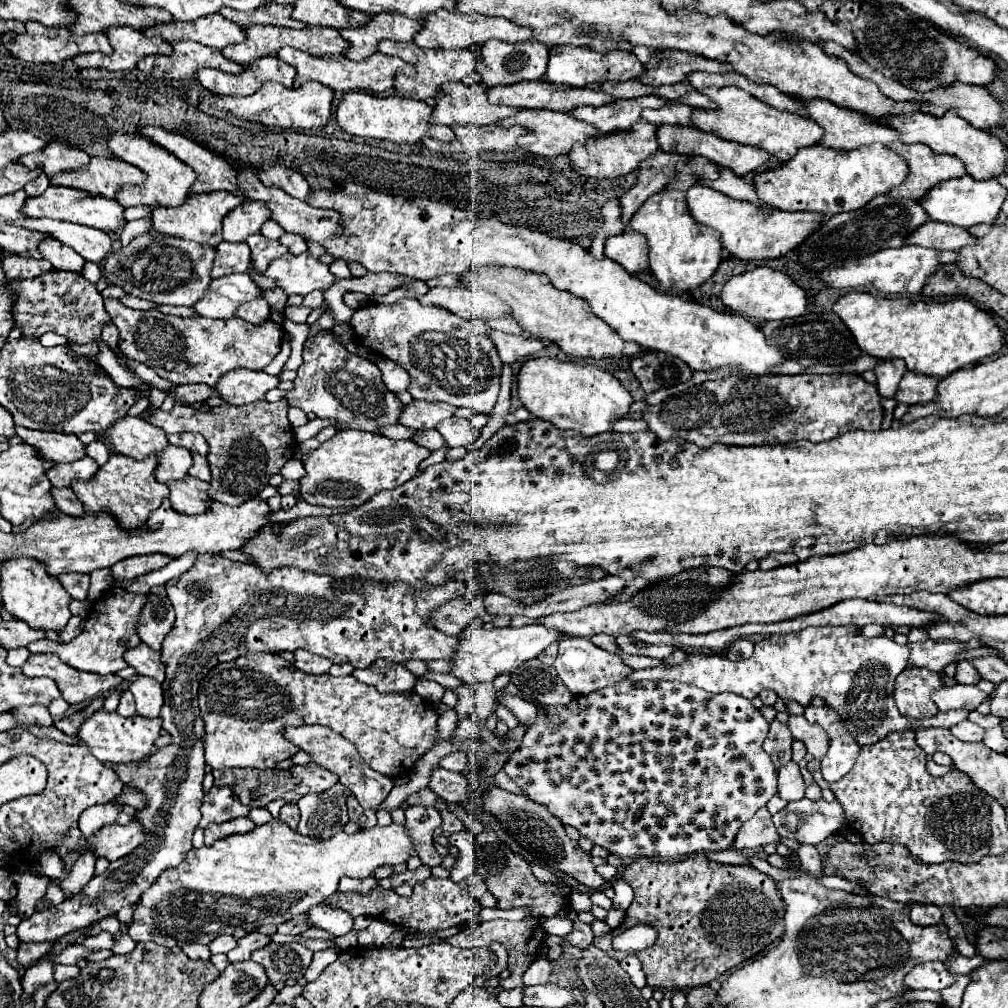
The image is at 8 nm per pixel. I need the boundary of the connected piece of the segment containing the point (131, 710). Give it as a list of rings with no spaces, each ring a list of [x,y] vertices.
[[[124,690],[116,712],[118,712],[120,716],[136,716],[136,704],[134,704],[134,696],[130,694],[130,690]]]

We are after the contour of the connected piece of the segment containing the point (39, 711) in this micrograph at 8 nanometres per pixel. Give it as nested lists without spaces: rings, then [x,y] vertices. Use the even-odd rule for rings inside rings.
[[[22,706],[12,712],[16,716],[20,716],[22,722],[26,722],[26,724],[40,724],[40,726],[54,724],[54,718],[50,716],[50,710],[46,706]]]

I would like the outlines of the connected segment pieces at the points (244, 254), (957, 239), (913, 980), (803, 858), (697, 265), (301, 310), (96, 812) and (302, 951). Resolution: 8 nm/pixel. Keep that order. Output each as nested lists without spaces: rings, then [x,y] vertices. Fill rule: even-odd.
[[[222,242],[216,248],[214,278],[222,278],[236,272],[246,272],[250,268],[250,262],[252,262],[252,256],[250,256],[250,246],[246,242],[240,242],[240,244]]]
[[[926,222],[922,230],[916,234],[910,234],[906,238],[906,244],[916,244],[916,246],[926,246],[926,248],[938,248],[938,250],[958,250],[962,246],[974,244],[976,238],[960,226],[944,224],[944,222]]]
[[[926,962],[916,966],[906,976],[908,988],[928,988],[928,990],[944,990],[956,982],[956,976],[946,968],[944,962]]]
[[[802,844],[798,850],[801,867],[811,871],[812,874],[822,873],[821,856],[816,847],[810,844]]]
[[[690,158],[682,170],[678,170],[678,182],[674,186],[654,194],[642,204],[642,210],[634,214],[634,222],[630,222],[634,232],[646,236],[650,246],[650,270],[656,276],[660,288],[664,292],[676,290],[678,294],[686,294],[690,290],[700,288],[722,262],[722,244],[714,230],[698,226],[694,218],[690,218],[686,210],[686,190],[698,182],[698,178],[714,178],[718,176],[718,166],[704,158]]]
[[[286,306],[284,316],[286,316],[288,320],[292,320],[292,322],[306,322],[306,318],[308,318],[310,312],[312,312],[312,310],[306,308],[306,306]]]
[[[106,802],[106,804],[94,804],[90,806],[90,810],[86,810],[82,814],[82,818],[79,818],[80,832],[86,836],[86,838],[92,838],[102,826],[106,824],[112,824],[116,820],[116,816],[122,812],[122,804],[116,804],[116,802]]]
[[[270,942],[260,950],[254,950],[252,960],[262,964],[270,982],[298,982],[304,978],[306,968],[312,962],[312,950],[304,944],[290,942],[290,944],[276,944]]]

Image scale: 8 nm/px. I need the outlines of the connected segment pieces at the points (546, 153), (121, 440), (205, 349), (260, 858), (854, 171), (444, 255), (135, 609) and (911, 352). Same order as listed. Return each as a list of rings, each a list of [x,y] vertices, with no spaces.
[[[520,110],[514,118],[508,118],[508,124],[520,124],[520,126],[532,130],[534,134],[522,136],[518,140],[518,144],[524,150],[528,150],[532,154],[538,154],[538,156],[544,156],[544,158],[558,158],[562,154],[568,154],[574,148],[576,142],[584,144],[590,136],[598,136],[598,130],[594,130],[592,124],[580,122],[580,120],[576,120],[570,114],[548,112],[548,110]]]
[[[132,416],[122,418],[122,422],[110,430],[110,442],[104,444],[108,448],[114,446],[114,450],[122,450],[134,460],[158,456],[166,446],[170,446],[162,428],[156,428],[150,422]]]
[[[106,298],[104,306],[120,330],[118,346],[122,354],[150,366],[158,376],[174,384],[216,386],[218,380],[230,370],[264,370],[280,352],[282,328],[270,320],[262,326],[254,326],[242,318],[178,318],[166,316],[158,310],[134,310],[124,306],[118,298]]]
[[[270,820],[268,824],[256,826],[254,830],[246,834],[232,834],[228,838],[222,838],[214,842],[214,846],[202,846],[192,848],[190,854],[180,862],[180,866],[164,870],[160,878],[142,894],[138,900],[138,910],[134,910],[134,922],[130,926],[130,938],[136,942],[152,940],[164,946],[184,946],[186,942],[200,942],[210,944],[214,938],[222,934],[248,934],[250,930],[264,926],[264,924],[282,924],[290,918],[304,914],[310,906],[324,902],[324,898],[332,896],[338,890],[338,882],[342,876],[350,878],[368,878],[374,874],[380,866],[394,866],[394,864],[406,864],[410,856],[418,856],[408,830],[404,824],[392,822],[390,826],[374,826],[374,828],[362,828],[354,834],[338,832],[334,838],[318,840],[298,834],[296,830],[290,830],[286,822]]]
[[[822,144],[800,148],[792,160],[754,178],[754,190],[766,206],[786,212],[816,212],[834,216],[866,206],[872,198],[888,194],[908,176],[906,160],[888,146],[860,146],[858,150],[830,150]]]
[[[344,184],[342,188],[338,188],[338,192],[312,190],[306,202],[318,208],[334,208],[342,214],[342,226],[346,234],[338,238],[330,238],[330,242],[324,242],[324,248],[334,258],[342,258],[346,262],[360,262],[368,272],[394,272],[418,280],[428,280],[442,274],[464,274],[472,266],[484,266],[484,264],[514,266],[520,270],[532,270],[536,274],[548,276],[552,286],[556,286],[558,290],[566,290],[578,298],[584,298],[590,304],[592,314],[608,322],[624,340],[636,342],[646,350],[674,354],[676,358],[682,358],[692,370],[716,372],[720,368],[732,366],[740,374],[768,374],[784,364],[784,358],[778,354],[778,350],[766,344],[762,330],[754,326],[750,320],[746,320],[744,316],[716,312],[698,302],[682,300],[680,296],[658,294],[646,282],[622,270],[622,266],[618,266],[614,260],[608,258],[594,260],[584,248],[580,248],[570,240],[550,238],[526,226],[506,226],[498,220],[476,220],[466,210],[458,210],[456,206],[446,202],[420,200],[420,198],[406,200],[398,196],[378,194],[366,190],[364,186],[354,186],[354,184]]]
[[[110,588],[92,606],[92,612],[88,614],[88,618],[84,622],[84,630],[76,638],[67,643],[52,642],[52,640],[44,638],[44,640],[32,642],[28,646],[28,650],[32,654],[38,654],[38,652],[58,654],[62,658],[62,662],[70,664],[76,670],[96,672],[96,674],[116,674],[118,670],[128,666],[124,660],[124,652],[142,644],[142,640],[136,632],[136,624],[138,624],[140,610],[144,608],[146,600],[148,600],[148,596],[144,596],[144,594],[132,594],[124,588]]]
[[[848,292],[832,310],[854,334],[858,346],[880,360],[900,358],[908,370],[944,378],[964,366],[998,352],[1002,336],[994,318],[964,298],[946,302],[924,302],[908,298],[884,298],[872,292]]]

